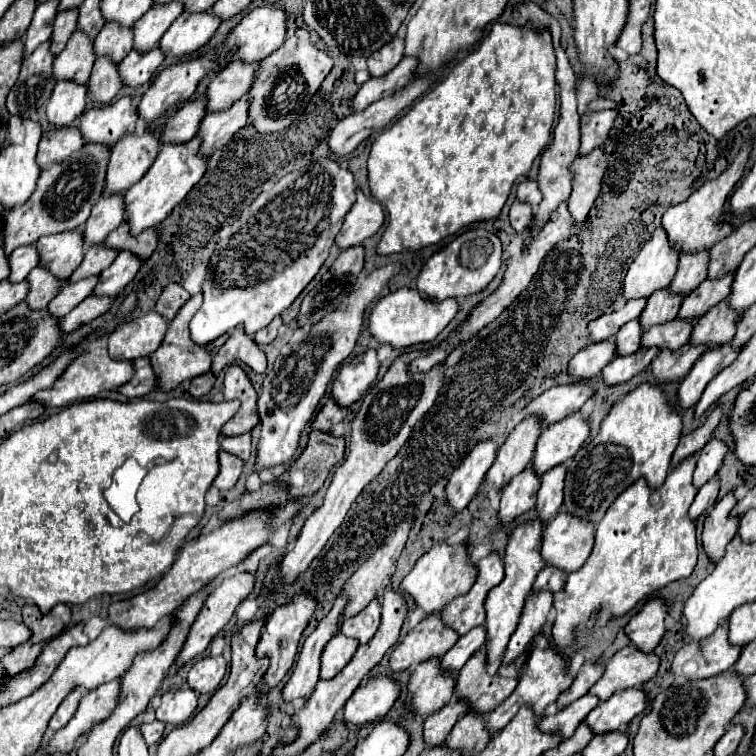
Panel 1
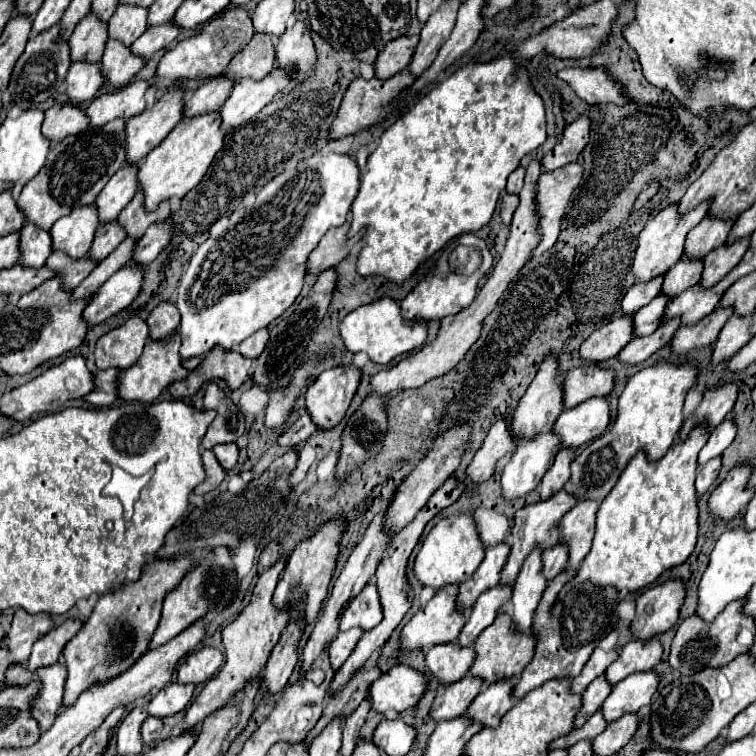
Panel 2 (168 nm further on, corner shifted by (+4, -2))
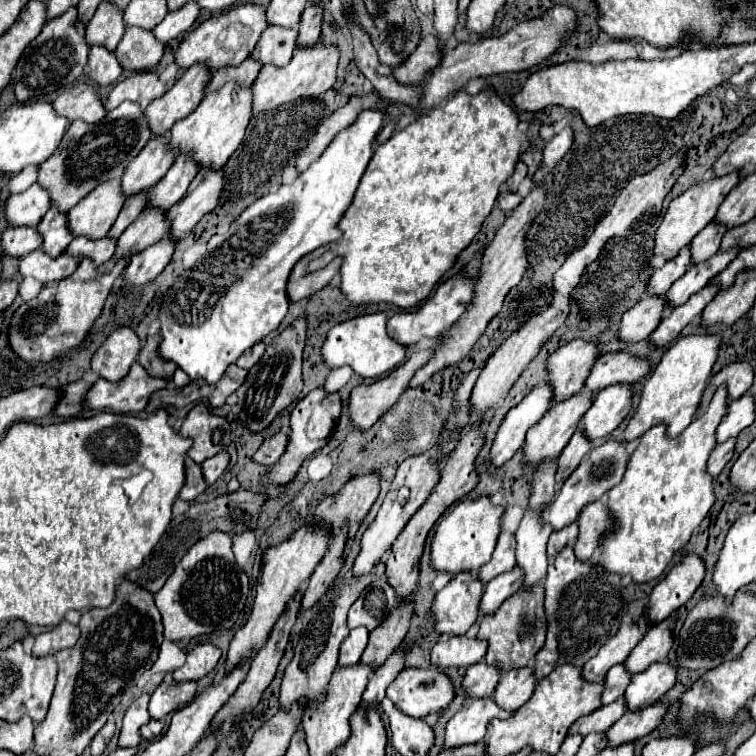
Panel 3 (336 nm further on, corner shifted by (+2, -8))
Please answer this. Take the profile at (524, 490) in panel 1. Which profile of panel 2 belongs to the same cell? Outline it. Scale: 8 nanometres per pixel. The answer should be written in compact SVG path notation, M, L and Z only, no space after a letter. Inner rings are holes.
M542 432L532 440L522 440L502 472L502 494L506 500L532 492L560 450L556 434Z

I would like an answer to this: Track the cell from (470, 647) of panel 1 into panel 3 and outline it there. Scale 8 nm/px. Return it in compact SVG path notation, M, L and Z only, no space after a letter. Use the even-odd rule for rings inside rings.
M514 568L502 576L496 576L484 588L484 596L480 602L480 616L496 614L496 610L504 604L504 600L508 600L520 588L522 588L522 570Z

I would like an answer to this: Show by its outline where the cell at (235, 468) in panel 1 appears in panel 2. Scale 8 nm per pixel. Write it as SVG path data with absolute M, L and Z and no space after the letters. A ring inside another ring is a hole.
M204 450L202 452L202 462L204 462L204 472L206 472L206 478L204 482L200 482L200 486L196 486L196 492L194 494L206 494L210 490L214 490L216 486L220 486L220 482L224 480L226 472L222 470L222 466L216 462L214 454L210 450Z

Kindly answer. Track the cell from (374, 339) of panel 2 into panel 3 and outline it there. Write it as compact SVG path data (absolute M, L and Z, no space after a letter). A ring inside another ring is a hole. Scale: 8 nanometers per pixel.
M376 312L376 314L366 314L366 316L358 316L358 318L340 322L334 328L330 328L328 338L322 346L322 356L330 368L340 368L348 364L352 366L356 374L364 378L370 378L370 376L376 378L376 376L390 372L394 366L406 360L406 346L398 344L396 340L388 336L386 312Z

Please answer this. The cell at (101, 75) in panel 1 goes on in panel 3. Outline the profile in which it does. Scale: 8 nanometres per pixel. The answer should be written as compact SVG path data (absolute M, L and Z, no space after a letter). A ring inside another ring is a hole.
M126 28L124 38L120 40L114 54L122 70L128 74L134 74L134 72L152 70L164 54L164 44L154 40L150 30Z

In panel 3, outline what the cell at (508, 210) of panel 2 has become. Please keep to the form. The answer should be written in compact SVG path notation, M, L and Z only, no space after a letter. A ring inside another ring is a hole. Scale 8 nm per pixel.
M502 192L498 196L498 202L500 202L500 208L504 212L512 212L520 204L520 196L518 194L512 194L512 192Z

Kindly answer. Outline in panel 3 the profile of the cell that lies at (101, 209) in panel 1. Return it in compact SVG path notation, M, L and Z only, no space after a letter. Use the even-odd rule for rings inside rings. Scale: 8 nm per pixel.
M166 136L162 140L150 140L142 152L128 164L120 184L122 184L122 194L126 198L150 188L150 184L156 184L170 168L176 156L166 156Z

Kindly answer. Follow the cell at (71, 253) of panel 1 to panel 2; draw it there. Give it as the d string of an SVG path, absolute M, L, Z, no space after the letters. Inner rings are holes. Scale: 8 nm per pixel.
M96 204L72 210L72 214L58 218L58 222L52 226L52 248L64 250L72 258L80 258L90 250L98 226L100 218L96 214Z

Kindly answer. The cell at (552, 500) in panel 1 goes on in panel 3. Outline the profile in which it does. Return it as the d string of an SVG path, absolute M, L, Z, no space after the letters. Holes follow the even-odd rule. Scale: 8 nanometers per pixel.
M576 432L572 436L572 440L568 442L568 446L562 450L560 458L558 458L558 468L556 468L556 484L562 486L564 480L578 468L580 460L584 454L588 454L592 448L592 444L586 440L586 436L582 436L580 432Z

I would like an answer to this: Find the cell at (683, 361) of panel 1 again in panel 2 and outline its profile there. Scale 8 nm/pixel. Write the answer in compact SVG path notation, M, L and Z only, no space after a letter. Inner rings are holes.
M716 308L712 314L708 314L706 318L702 318L700 322L692 324L692 326L680 326L678 332L674 334L672 340L672 350L676 354L686 354L694 348L702 348L712 344L720 330L724 328L724 322L734 314L732 308Z

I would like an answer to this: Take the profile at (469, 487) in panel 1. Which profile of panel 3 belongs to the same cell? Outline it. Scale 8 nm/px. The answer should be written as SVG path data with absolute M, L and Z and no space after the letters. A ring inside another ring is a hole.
M540 384L518 406L508 410L490 450L490 460L496 468L508 462L522 448L526 432L534 424L538 424L544 412L550 408L550 398L552 398L550 388L546 384Z

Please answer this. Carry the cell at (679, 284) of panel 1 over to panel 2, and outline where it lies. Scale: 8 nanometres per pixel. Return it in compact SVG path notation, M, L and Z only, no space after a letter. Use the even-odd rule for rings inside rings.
M706 214L704 220L688 232L684 252L690 254L692 258L704 258L710 250L714 250L726 242L732 226L734 226L732 220L722 220L718 216Z

